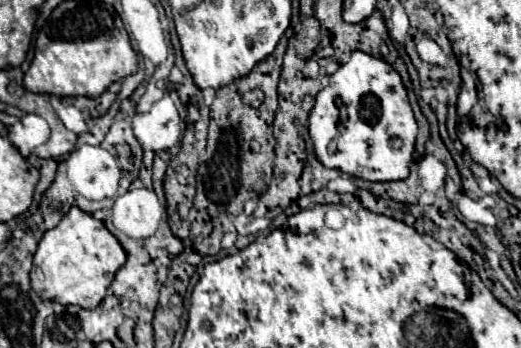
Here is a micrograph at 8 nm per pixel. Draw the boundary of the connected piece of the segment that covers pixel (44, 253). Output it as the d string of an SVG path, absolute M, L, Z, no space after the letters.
M72 206L68 214L62 216L60 224L48 230L34 254L34 266L30 272L30 282L36 294L44 300L60 304L78 304L82 308L96 308L110 282L114 280L116 270L126 262L126 252L116 240L114 234L104 226L102 220L96 220L92 214Z

